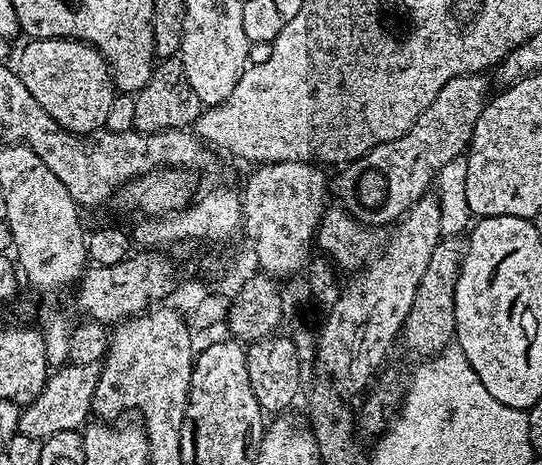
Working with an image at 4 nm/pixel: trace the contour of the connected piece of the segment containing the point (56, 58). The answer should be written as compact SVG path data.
M39 37L25 43L16 72L24 87L32 91L32 99L70 133L95 133L103 128L116 90L110 67L101 53L84 41L68 37Z

